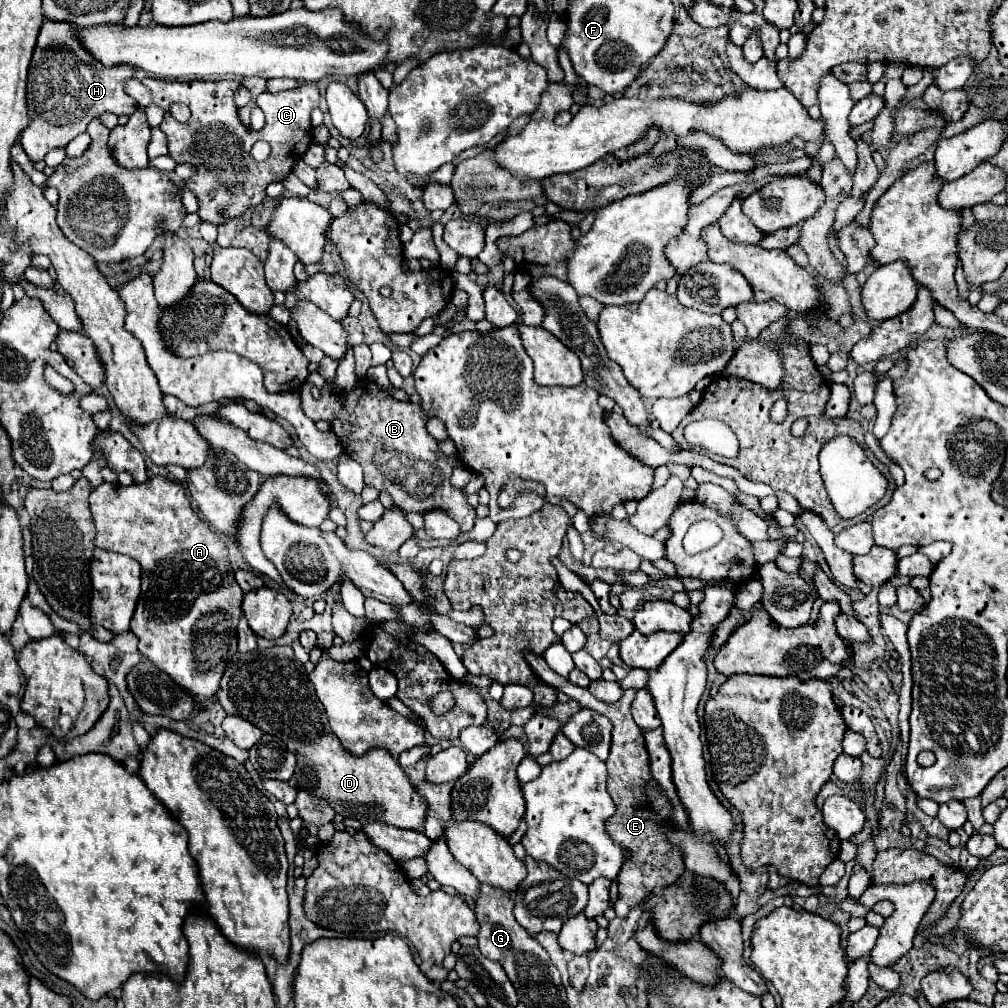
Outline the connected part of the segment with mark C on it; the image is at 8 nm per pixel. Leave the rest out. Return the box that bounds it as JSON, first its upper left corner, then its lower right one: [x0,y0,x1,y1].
[142,78,320,226]

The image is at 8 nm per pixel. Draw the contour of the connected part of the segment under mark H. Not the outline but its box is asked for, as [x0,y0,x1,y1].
[20,22,136,162]

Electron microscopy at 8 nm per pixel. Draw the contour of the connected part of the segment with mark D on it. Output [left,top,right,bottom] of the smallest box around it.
[216,646,428,830]

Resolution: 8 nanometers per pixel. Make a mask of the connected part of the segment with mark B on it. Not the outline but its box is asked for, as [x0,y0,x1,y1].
[300,378,476,532]

